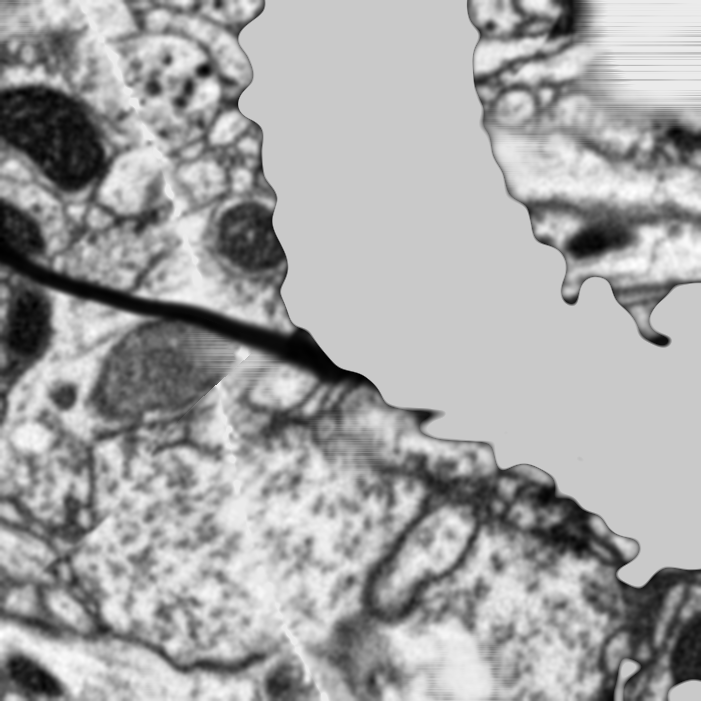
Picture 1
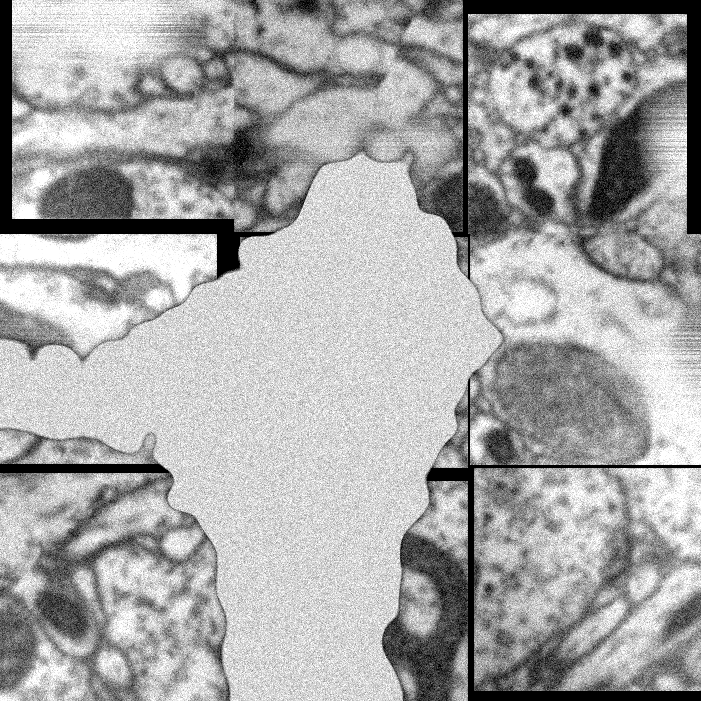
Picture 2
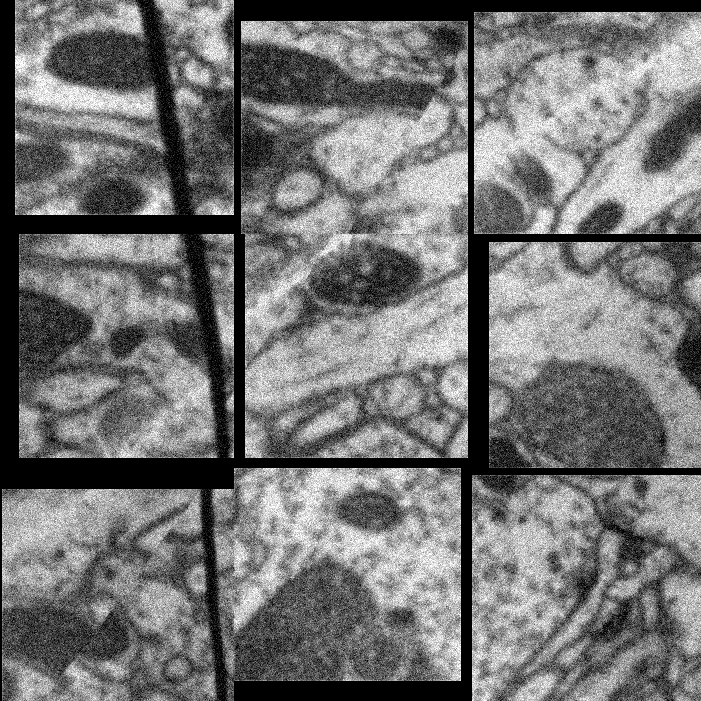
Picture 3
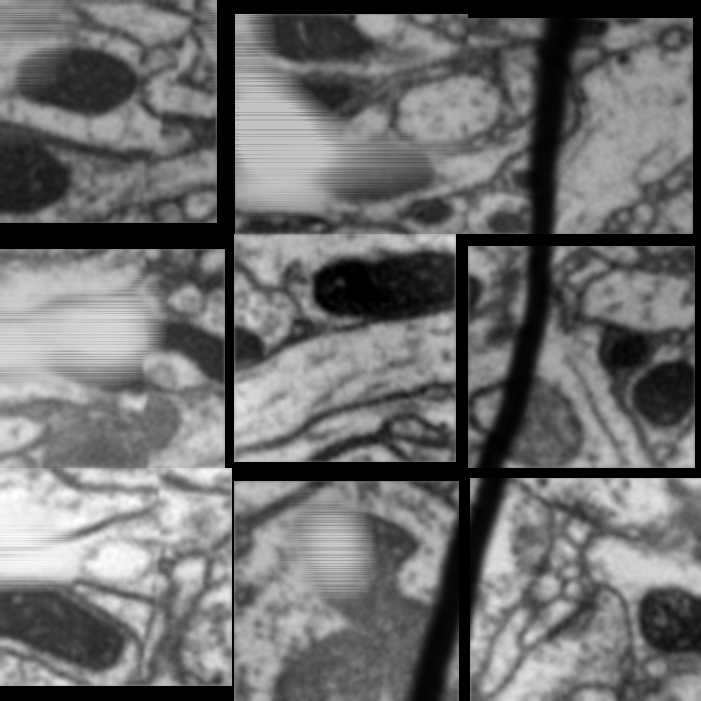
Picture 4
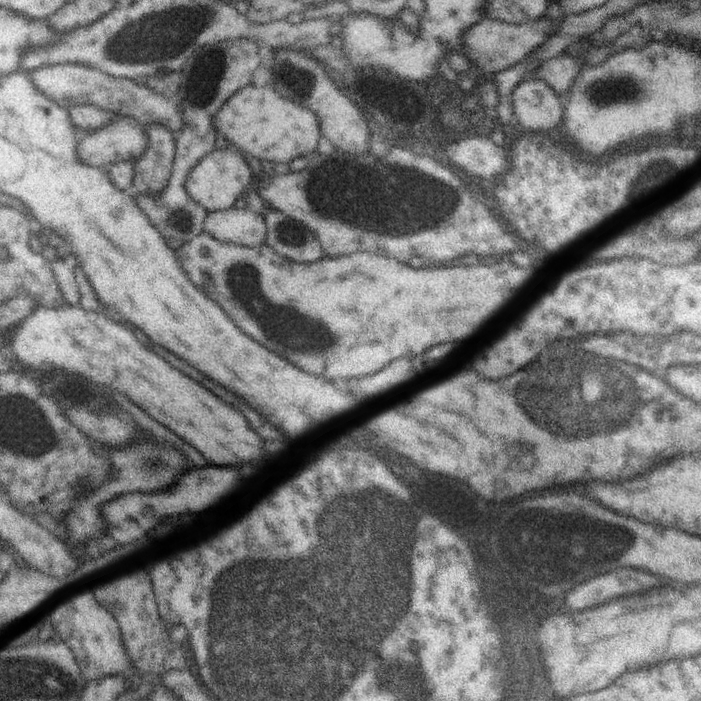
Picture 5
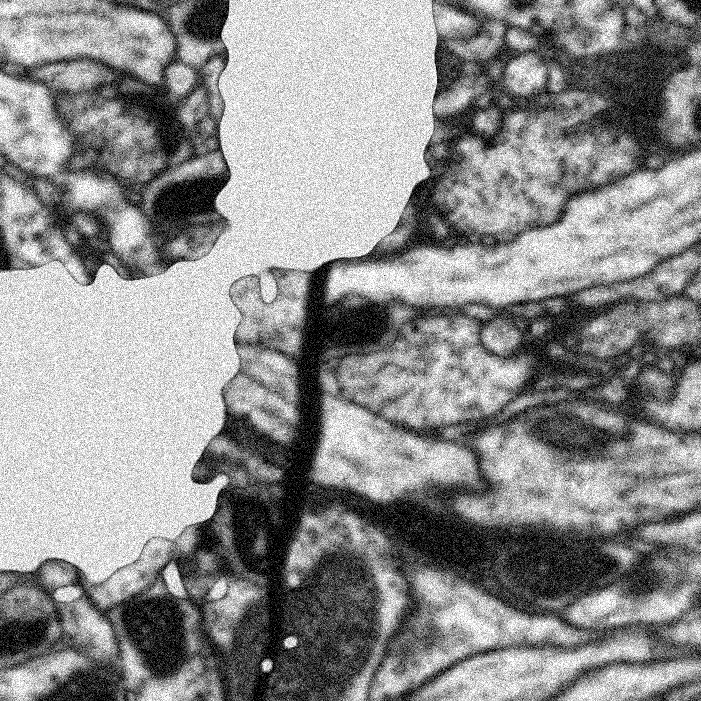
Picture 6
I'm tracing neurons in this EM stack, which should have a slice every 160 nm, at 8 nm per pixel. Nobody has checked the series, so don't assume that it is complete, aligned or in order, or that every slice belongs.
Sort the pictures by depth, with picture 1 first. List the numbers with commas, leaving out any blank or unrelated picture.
1, 2, 3, 4, 5, 6

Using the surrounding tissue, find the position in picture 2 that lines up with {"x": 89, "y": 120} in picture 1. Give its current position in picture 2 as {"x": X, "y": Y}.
{"x": 609, "y": 122}

